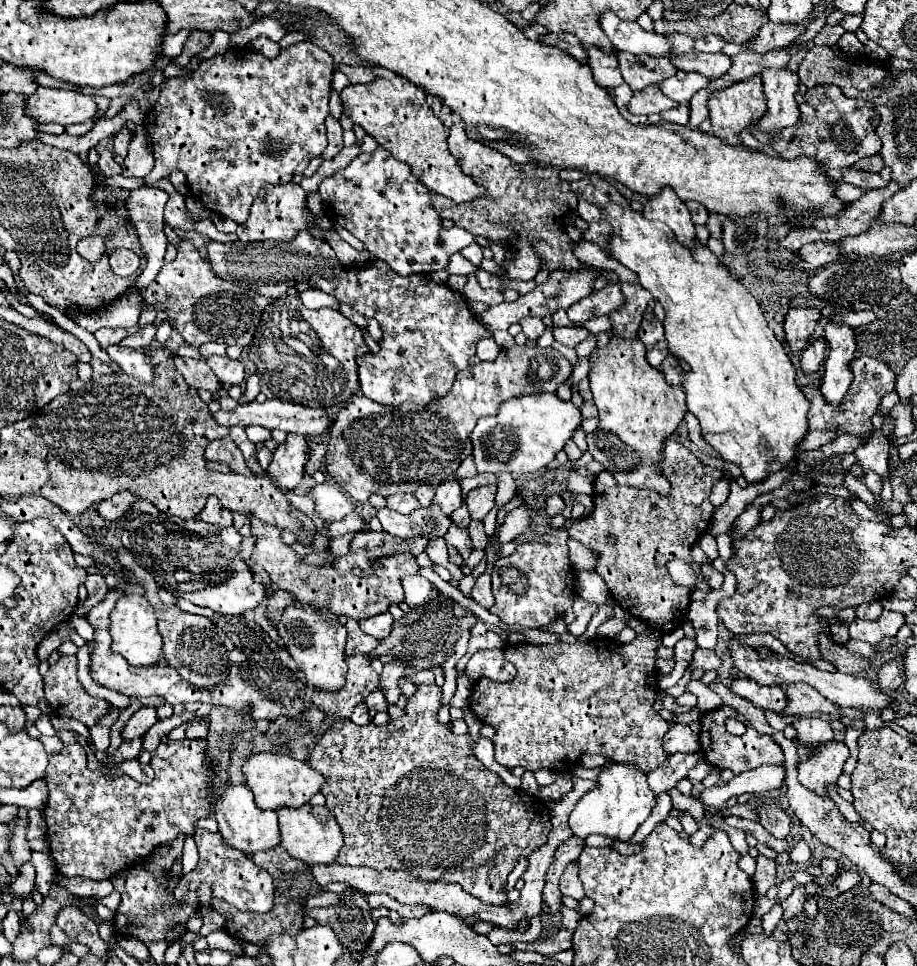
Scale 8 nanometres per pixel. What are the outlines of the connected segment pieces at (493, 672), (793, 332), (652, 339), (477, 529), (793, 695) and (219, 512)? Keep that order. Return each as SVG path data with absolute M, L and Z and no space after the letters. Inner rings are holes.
M504 646L496 650L480 650L466 664L466 676L470 682L478 678L490 678L494 682L508 682L516 676L516 668L502 658Z
M798 306L790 308L784 320L784 332L786 332L786 344L792 352L804 350L808 346L808 340L820 320L820 310L818 308L808 308L808 306Z
M642 320L638 328L638 338L650 350L658 340L664 338L664 326L660 320Z
M472 520L468 527L468 531L473 549L485 550L489 538L484 532L482 522Z
M788 684L786 686L786 708L780 712L780 716L790 716L790 714L812 714L812 712L828 712L838 716L838 706L830 704L820 692L814 692L808 684Z
M210 498L210 500L206 502L206 506L204 506L204 510L200 512L198 518L204 520L204 522L208 522L208 524L220 526L220 528L232 526L232 514L226 512L226 510L218 504L218 500L214 500L214 498Z

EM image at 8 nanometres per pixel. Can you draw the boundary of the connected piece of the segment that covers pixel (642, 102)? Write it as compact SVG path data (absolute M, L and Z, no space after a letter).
M656 84L634 92L632 100L628 102L628 110L632 114L654 114L654 112L660 114L660 112L676 108L676 106L678 104L672 102L668 96L664 96Z

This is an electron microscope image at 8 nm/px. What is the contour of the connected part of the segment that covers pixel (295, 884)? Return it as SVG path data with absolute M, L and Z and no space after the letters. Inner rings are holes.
M278 844L270 850L264 850L264 852L254 852L248 856L250 860L254 860L256 866L264 868L272 878L274 878L274 906L270 912L266 914L254 914L254 912L240 912L234 906L227 902L213 898L211 900L211 906L218 914L224 914L228 918L224 930L236 938L236 940L242 940L242 942L250 942L250 944L262 944L262 940L266 940L268 936L272 934L298 934L302 932L302 904L320 892L320 886L318 882L314 880L314 876L310 876L310 866L296 860L296 858L290 858L288 852Z

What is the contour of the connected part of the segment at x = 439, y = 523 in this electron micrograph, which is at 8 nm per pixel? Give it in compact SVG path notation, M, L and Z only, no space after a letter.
M436 506L416 508L412 514L402 516L398 512L388 512L388 508L378 510L378 520L382 522L384 532L398 536L398 538L412 538L412 536L428 536L440 538L448 532L452 520Z

